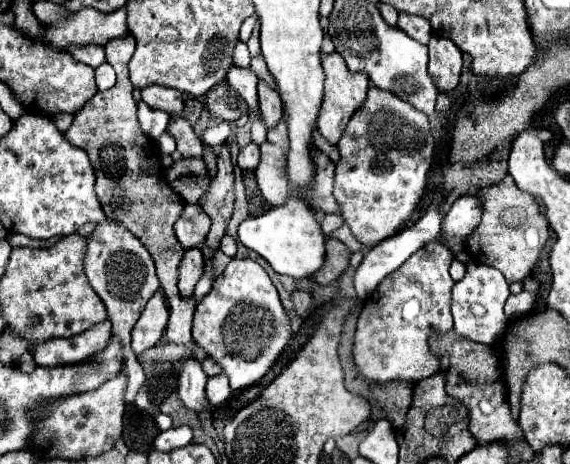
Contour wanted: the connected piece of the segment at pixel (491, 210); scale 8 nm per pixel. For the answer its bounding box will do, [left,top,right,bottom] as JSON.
[466,174,548,284]

